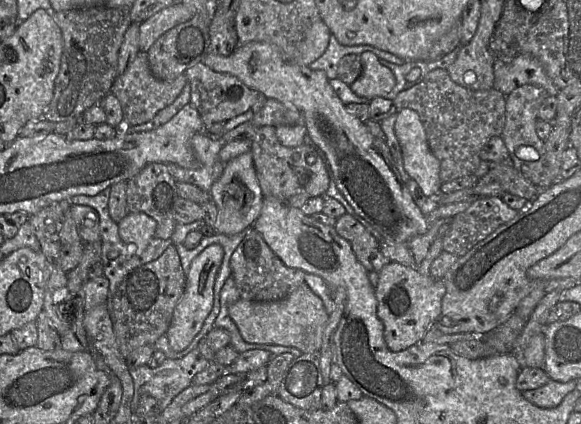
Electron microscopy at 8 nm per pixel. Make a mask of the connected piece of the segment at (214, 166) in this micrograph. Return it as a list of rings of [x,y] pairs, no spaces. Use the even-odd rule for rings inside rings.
[[[201,131],[192,137],[191,146],[197,167],[187,169],[170,163],[166,164],[168,172],[176,182],[193,184],[209,193],[213,183],[223,173],[226,164],[219,159],[219,151],[223,145],[218,139],[212,139],[206,131]]]

